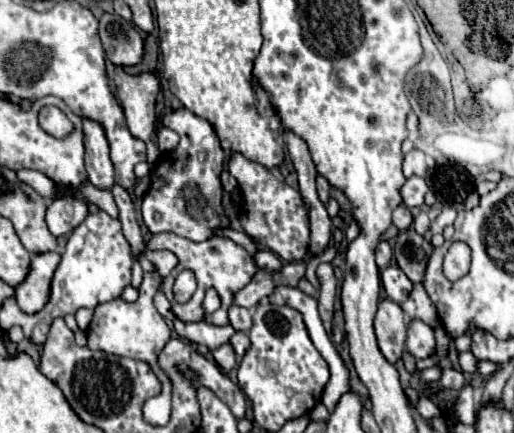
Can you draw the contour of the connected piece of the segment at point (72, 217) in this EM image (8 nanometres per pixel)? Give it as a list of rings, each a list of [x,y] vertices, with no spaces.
[[[74,192],[54,198],[46,208],[46,224],[54,236],[64,236],[72,232],[88,214],[88,204],[80,200]]]

